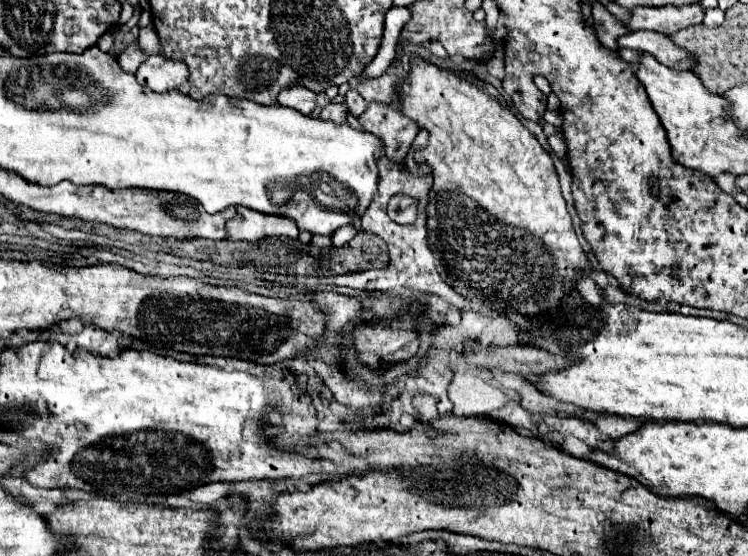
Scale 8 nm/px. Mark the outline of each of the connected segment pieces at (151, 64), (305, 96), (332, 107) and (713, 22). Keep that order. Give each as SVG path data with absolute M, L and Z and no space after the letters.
M156 55L142 61L136 71L136 79L154 91L170 91L188 81L188 67L166 59L164 55Z
M294 85L294 87L286 87L280 91L278 95L278 103L282 107L292 107L296 111L300 111L302 115L310 115L312 109L316 107L316 93L312 93L310 89L302 87L302 85Z
M328 103L320 111L320 119L330 119L330 121L336 121L336 123L344 123L346 115L348 115L346 103Z
M706 9L704 13L704 25L706 27L718 27L724 23L724 11L722 9Z

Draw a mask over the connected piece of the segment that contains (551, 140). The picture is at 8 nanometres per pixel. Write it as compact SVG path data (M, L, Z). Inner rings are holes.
M556 133L548 137L548 143L551 146L553 152L559 158L564 158L566 156L567 146L561 133Z

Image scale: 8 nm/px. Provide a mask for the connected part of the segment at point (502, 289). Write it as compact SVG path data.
M412 57L412 71L410 71L410 79L402 85L400 89L400 103L402 103L402 113L406 117L410 117L412 121L418 123L418 127L424 127L430 131L430 141L424 149L414 153L414 161L416 163L426 163L432 167L432 187L428 193L428 205L426 205L426 215L428 215L428 245L436 247L438 257L442 261L442 267L446 271L446 275L454 281L452 289L456 293L460 293L466 301L470 303L480 303L480 313L486 317L500 317L506 313L520 313L520 315L536 315L536 313L552 313L566 297L570 297L570 289L572 295L578 293L576 291L576 283L578 279L586 277L590 273L590 261L582 249L582 245L578 243L576 231L572 227L572 217L568 213L566 201L562 197L560 191L560 179L558 173L554 169L554 161L550 157L550 153L536 141L536 137L520 123L520 119L510 111L510 107L506 105L504 97L498 93L496 87L478 81L472 75L456 75L450 71L442 71L436 65L430 65L426 61L422 61L420 57Z

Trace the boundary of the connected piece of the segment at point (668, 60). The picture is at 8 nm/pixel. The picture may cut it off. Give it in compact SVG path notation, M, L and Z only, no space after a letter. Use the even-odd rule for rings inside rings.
M632 31L618 39L620 47L628 47L634 51L650 53L658 63L674 69L690 69L694 63L686 55L684 49L676 47L670 37L660 35L656 31Z

